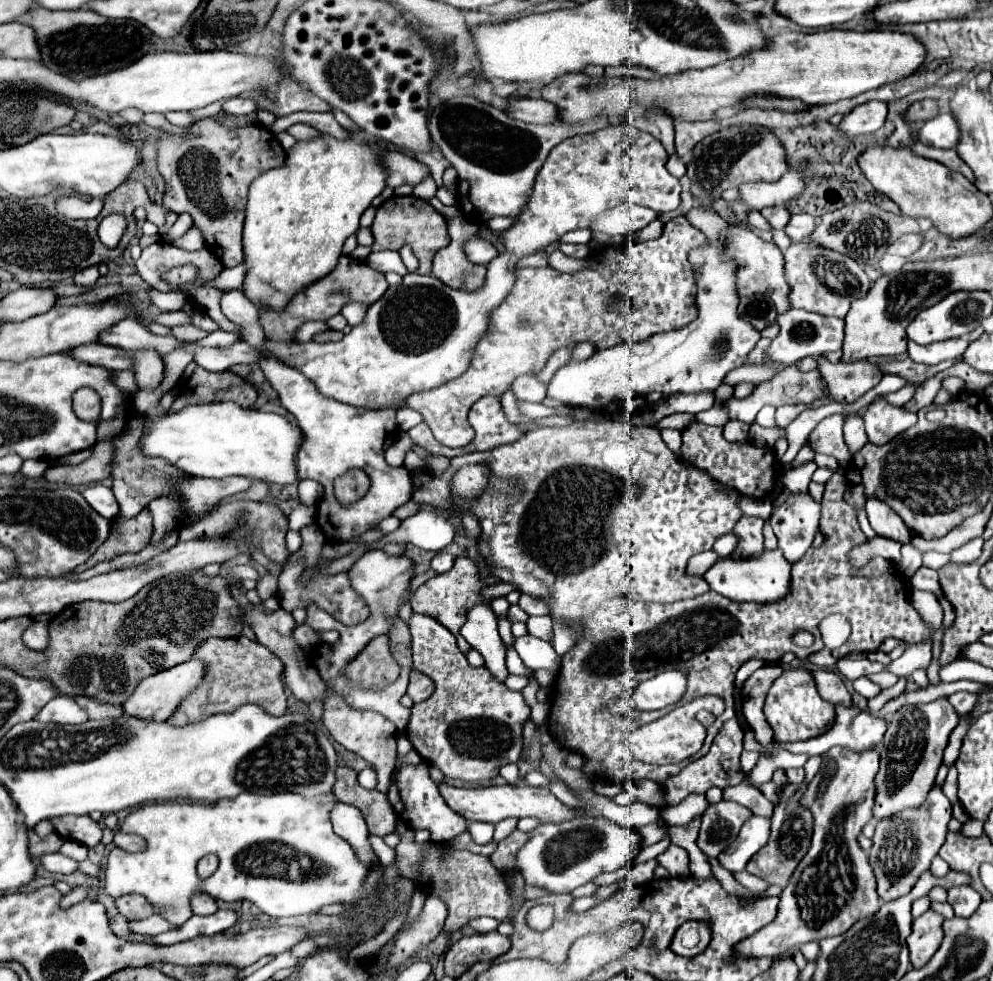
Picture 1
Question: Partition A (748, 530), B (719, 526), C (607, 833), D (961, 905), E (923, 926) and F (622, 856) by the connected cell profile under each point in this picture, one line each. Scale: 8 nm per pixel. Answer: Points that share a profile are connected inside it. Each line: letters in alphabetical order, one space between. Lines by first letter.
A
B
C F
D
E

